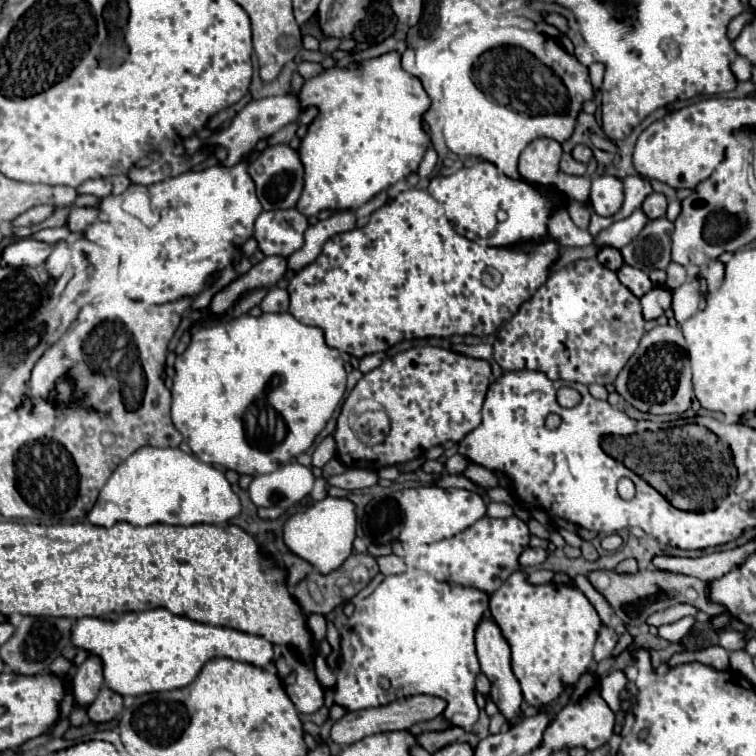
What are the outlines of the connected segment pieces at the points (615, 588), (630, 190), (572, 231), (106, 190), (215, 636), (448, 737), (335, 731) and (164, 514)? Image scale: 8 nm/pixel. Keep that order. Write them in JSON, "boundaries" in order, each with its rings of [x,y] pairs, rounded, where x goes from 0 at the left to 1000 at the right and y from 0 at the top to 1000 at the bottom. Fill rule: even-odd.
{"boundaries":[[[[868,753],[849,755],[841,761],[817,761],[812,755],[783,755],[778,761],[778,766],[786,774],[786,779],[794,782],[804,792],[804,798],[812,806],[812,813],[825,827],[847,827],[847,824],[852,824],[852,816],[857,816],[868,808],[878,808],[897,798],[910,798],[910,790],[907,790],[910,779],[921,779],[921,784],[923,784],[923,792],[918,795],[921,803],[934,800],[934,790],[931,790],[934,771],[921,763],[910,763],[910,761],[899,761],[899,758],[878,758],[878,755],[868,755]]],[[[828,234],[825,242],[828,242],[825,274],[811,286],[812,292],[833,287],[849,271],[849,266],[862,255],[862,245],[852,234]]],[[[735,276],[735,282],[730,282],[725,306],[728,313],[743,327],[775,327],[786,321],[786,313],[778,306],[770,306],[757,295],[749,276]]],[[[122,237],[122,239],[114,239],[111,245],[106,245],[103,255],[106,258],[108,255],[119,255],[119,258],[135,263],[135,261],[140,261],[140,258],[148,255],[148,242],[143,237]]],[[[222,806],[167,811],[156,821],[111,816],[95,829],[101,856],[116,858],[138,874],[138,901],[159,919],[190,919],[228,914],[251,906],[267,882],[286,869],[352,882],[362,872],[362,853],[349,843],[320,837],[302,829],[283,829],[235,816]]],[[[593,962],[587,967],[569,967],[569,970],[553,972],[553,983],[566,996],[577,996],[579,991],[585,991],[587,985],[595,985],[601,980],[616,980],[616,967],[611,962]]],[[[550,919],[550,922],[537,922],[526,925],[511,935],[492,935],[481,940],[466,940],[458,943],[450,954],[444,954],[437,964],[437,978],[447,985],[466,985],[487,972],[505,970],[505,967],[529,967],[529,964],[542,964],[553,954],[566,954],[579,948],[587,940],[587,925],[579,922],[566,922],[566,919]]],[[[188,591],[161,610],[119,676],[116,687],[124,694],[148,697],[156,689],[196,697],[204,692],[259,694],[259,692],[299,692],[317,679],[317,660],[307,649],[299,628],[283,615],[267,612],[238,594]]]]}

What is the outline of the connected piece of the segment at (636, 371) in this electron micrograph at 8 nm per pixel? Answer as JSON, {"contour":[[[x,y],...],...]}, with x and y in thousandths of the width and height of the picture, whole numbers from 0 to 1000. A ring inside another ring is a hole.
{"contour":[[[870,430],[857,438],[847,451],[844,464],[815,499],[812,512],[820,525],[847,544],[865,549],[905,546],[915,533],[915,493],[902,438],[886,430]]]}

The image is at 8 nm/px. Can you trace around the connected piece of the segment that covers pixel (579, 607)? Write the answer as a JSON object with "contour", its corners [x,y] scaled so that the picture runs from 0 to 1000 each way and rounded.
{"contour":[[[683,755],[661,779],[656,779],[656,784],[648,787],[648,811],[656,827],[661,829],[667,845],[677,856],[677,888],[690,906],[696,930],[712,935],[733,927],[749,906],[759,906],[780,885],[783,856],[788,851],[796,821],[783,798],[765,776],[749,771],[704,774],[693,755]]]}

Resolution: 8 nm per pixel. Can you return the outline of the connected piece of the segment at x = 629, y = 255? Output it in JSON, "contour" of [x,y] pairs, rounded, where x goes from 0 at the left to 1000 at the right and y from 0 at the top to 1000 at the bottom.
{"contour":[[[881,287],[857,292],[847,311],[839,319],[833,319],[825,329],[820,329],[825,348],[854,361],[865,356],[881,356],[886,348],[889,303],[892,295]]]}

